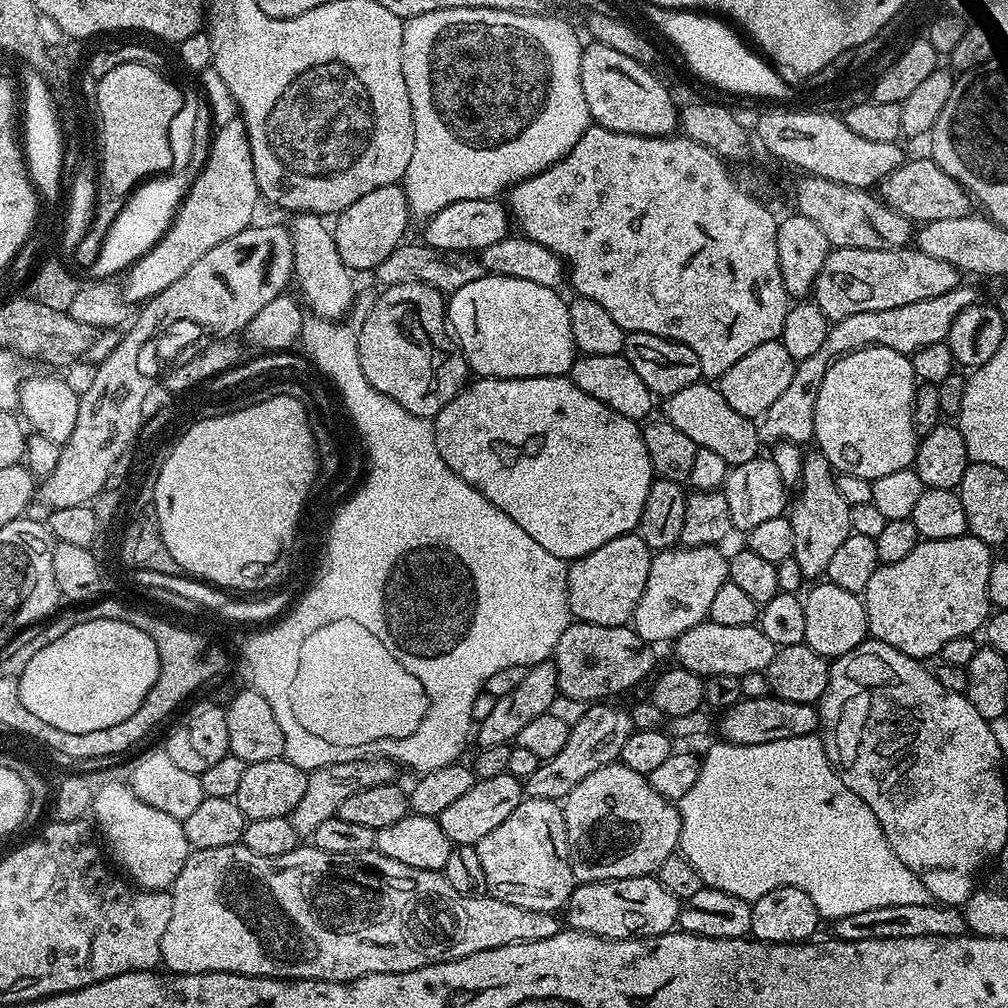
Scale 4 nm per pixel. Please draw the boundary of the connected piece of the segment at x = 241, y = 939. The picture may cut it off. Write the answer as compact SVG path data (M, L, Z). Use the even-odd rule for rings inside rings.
M244 844L214 846L213 848L195 849L182 866L178 878L172 883L172 913L170 926L162 934L160 958L163 967L172 974L206 974L207 972L229 972L243 976L269 976L271 980L329 980L342 982L357 980L370 974L398 974L425 968L431 964L445 964L458 958L466 958L482 950L494 950L498 946L510 946L518 942L542 942L542 938L554 938L562 930L562 920L556 912L526 910L502 902L498 896L463 896L450 886L450 882L440 872L418 870L406 866L394 858L386 858L378 851L362 854L330 854L311 846L298 846L290 854L278 858L262 858L254 850L246 850Z

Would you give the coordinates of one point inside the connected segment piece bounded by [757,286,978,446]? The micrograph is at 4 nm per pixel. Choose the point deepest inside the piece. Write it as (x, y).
(907, 328)

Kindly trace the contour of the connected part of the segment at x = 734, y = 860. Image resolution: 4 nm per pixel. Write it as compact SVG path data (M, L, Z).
M819 735L799 736L798 738L782 738L778 742L766 742L765 744L755 744L754 746L742 746L741 744L729 744L719 742L708 753L703 753L700 761L700 773L694 786L678 802L680 810L680 847L679 855L686 857L690 866L700 876L701 885L722 890L726 894L734 894L734 898L742 898L746 901L762 898L770 890L774 890L778 885L798 886L810 894L810 899L814 901L814 906L818 906L821 917L825 921L831 922L838 918L846 918L846 914L859 914L861 910L878 910L878 906L922 906L933 903L930 890L922 886L922 882L890 850L890 842L886 842L886 834L882 834L882 826L878 826L878 818L874 818L874 810L842 782L842 778L832 769L832 763L828 760L828 755L824 749L823 739Z

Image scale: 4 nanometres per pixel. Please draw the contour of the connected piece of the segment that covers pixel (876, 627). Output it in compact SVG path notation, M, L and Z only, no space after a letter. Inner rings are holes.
M965 534L945 540L921 539L914 550L906 554L906 558L893 564L881 564L874 570L870 582L866 582L866 590L862 593L869 637L886 642L886 646L894 646L894 650L924 662L927 656L939 657L942 646L946 646L950 638L979 633L990 615L988 583L994 559L992 552L986 542Z

